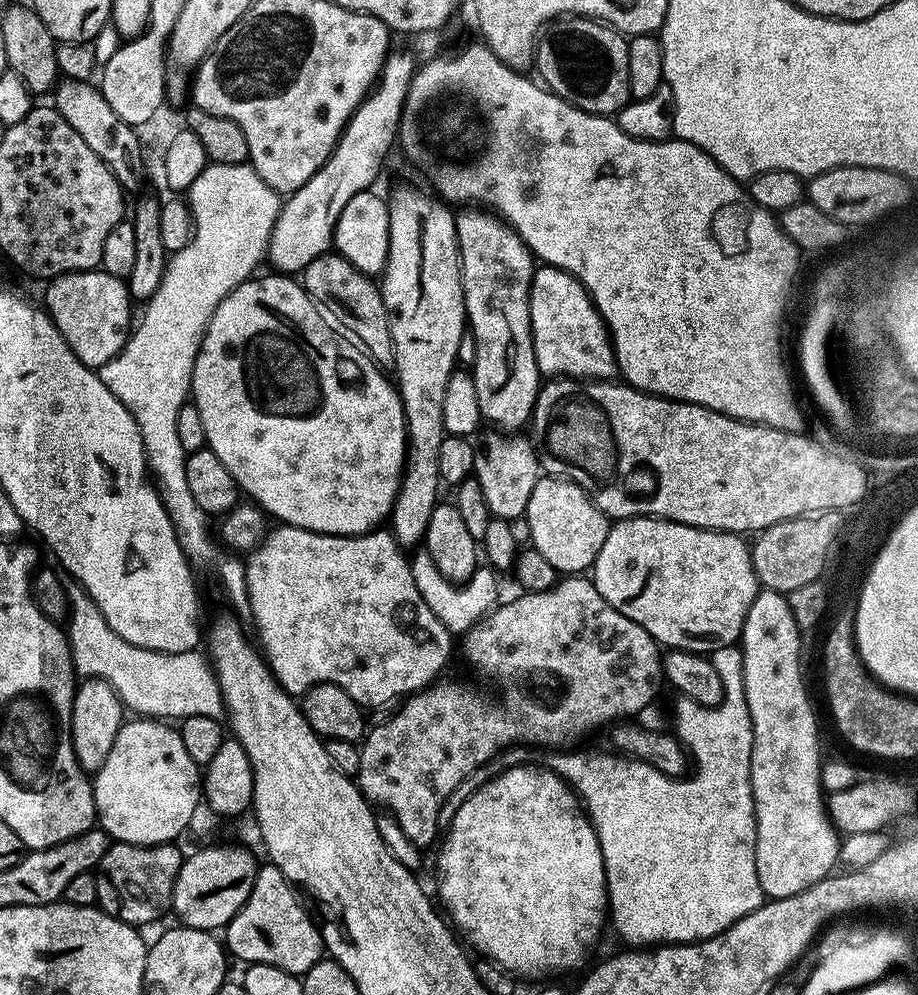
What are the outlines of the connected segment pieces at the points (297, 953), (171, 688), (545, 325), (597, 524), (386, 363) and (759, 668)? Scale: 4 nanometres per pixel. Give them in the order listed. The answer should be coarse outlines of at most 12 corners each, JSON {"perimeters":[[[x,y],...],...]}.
{"perimeters":[[[268,862],[226,929],[248,964],[300,978],[325,955],[297,889]],[[63,587],[81,677],[111,682],[140,718],[219,717],[203,651],[155,652]],[[533,271],[541,377],[608,382],[604,319],[569,272]],[[541,475],[531,547],[560,574],[591,569],[610,527],[577,484]],[[345,256],[304,268],[317,310],[395,365],[384,294]],[[782,592],[744,619],[756,877],[773,900],[837,867],[816,712]]]}

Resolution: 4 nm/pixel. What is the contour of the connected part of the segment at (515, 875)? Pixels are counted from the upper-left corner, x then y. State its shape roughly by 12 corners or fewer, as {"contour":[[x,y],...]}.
{"contour":[[506,769],[436,860],[443,911],[520,978],[578,967],[608,879],[577,793]]}

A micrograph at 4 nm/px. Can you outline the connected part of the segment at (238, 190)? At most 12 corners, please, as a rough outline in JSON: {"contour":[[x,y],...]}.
{"contour":[[209,163],[124,349],[99,374],[138,422],[189,564],[248,606],[186,483],[178,410],[216,308],[265,263],[282,196]]}

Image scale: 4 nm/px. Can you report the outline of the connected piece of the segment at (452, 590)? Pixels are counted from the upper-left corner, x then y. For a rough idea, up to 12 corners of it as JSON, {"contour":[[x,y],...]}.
{"contour":[[427,550],[414,586],[449,632],[467,633],[497,607],[491,567],[453,582]]}

